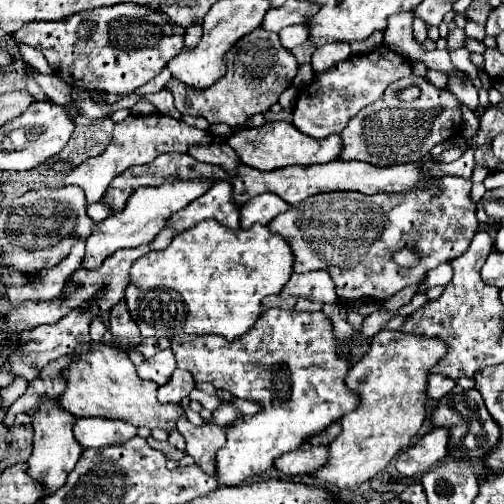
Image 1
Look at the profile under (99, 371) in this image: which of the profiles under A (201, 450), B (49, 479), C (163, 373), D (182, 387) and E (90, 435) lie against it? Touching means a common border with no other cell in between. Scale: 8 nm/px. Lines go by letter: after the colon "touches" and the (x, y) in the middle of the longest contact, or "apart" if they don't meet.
A: touches (176, 419)
B: touches (65, 409)
C: touches (146, 378)
D: touches (160, 401)
E: touches (108, 418)

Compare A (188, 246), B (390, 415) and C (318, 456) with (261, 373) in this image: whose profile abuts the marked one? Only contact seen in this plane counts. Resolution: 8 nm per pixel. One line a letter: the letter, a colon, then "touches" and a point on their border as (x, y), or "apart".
A: touches (218, 334)
B: touches (352, 390)
C: touches (289, 451)

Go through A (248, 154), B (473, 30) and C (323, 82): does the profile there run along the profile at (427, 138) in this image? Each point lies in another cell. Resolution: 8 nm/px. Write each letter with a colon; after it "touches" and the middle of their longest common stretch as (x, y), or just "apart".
A: touches (340, 146)
B: apart
C: touches (359, 111)

